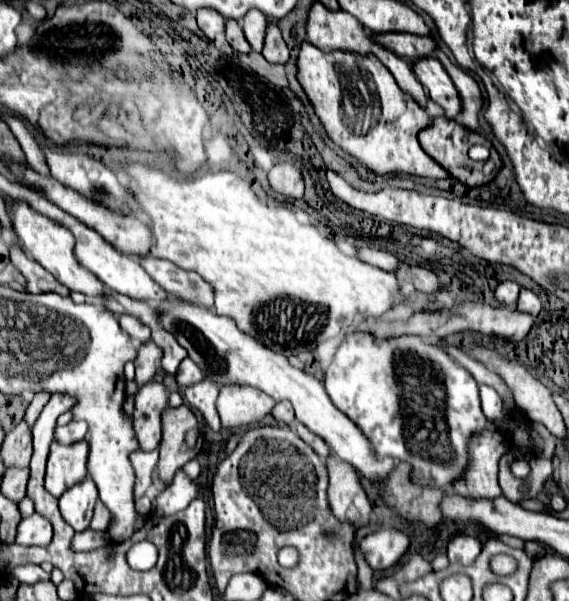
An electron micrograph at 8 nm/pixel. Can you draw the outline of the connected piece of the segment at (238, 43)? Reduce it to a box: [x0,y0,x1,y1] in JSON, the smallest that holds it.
[225,21,253,53]

